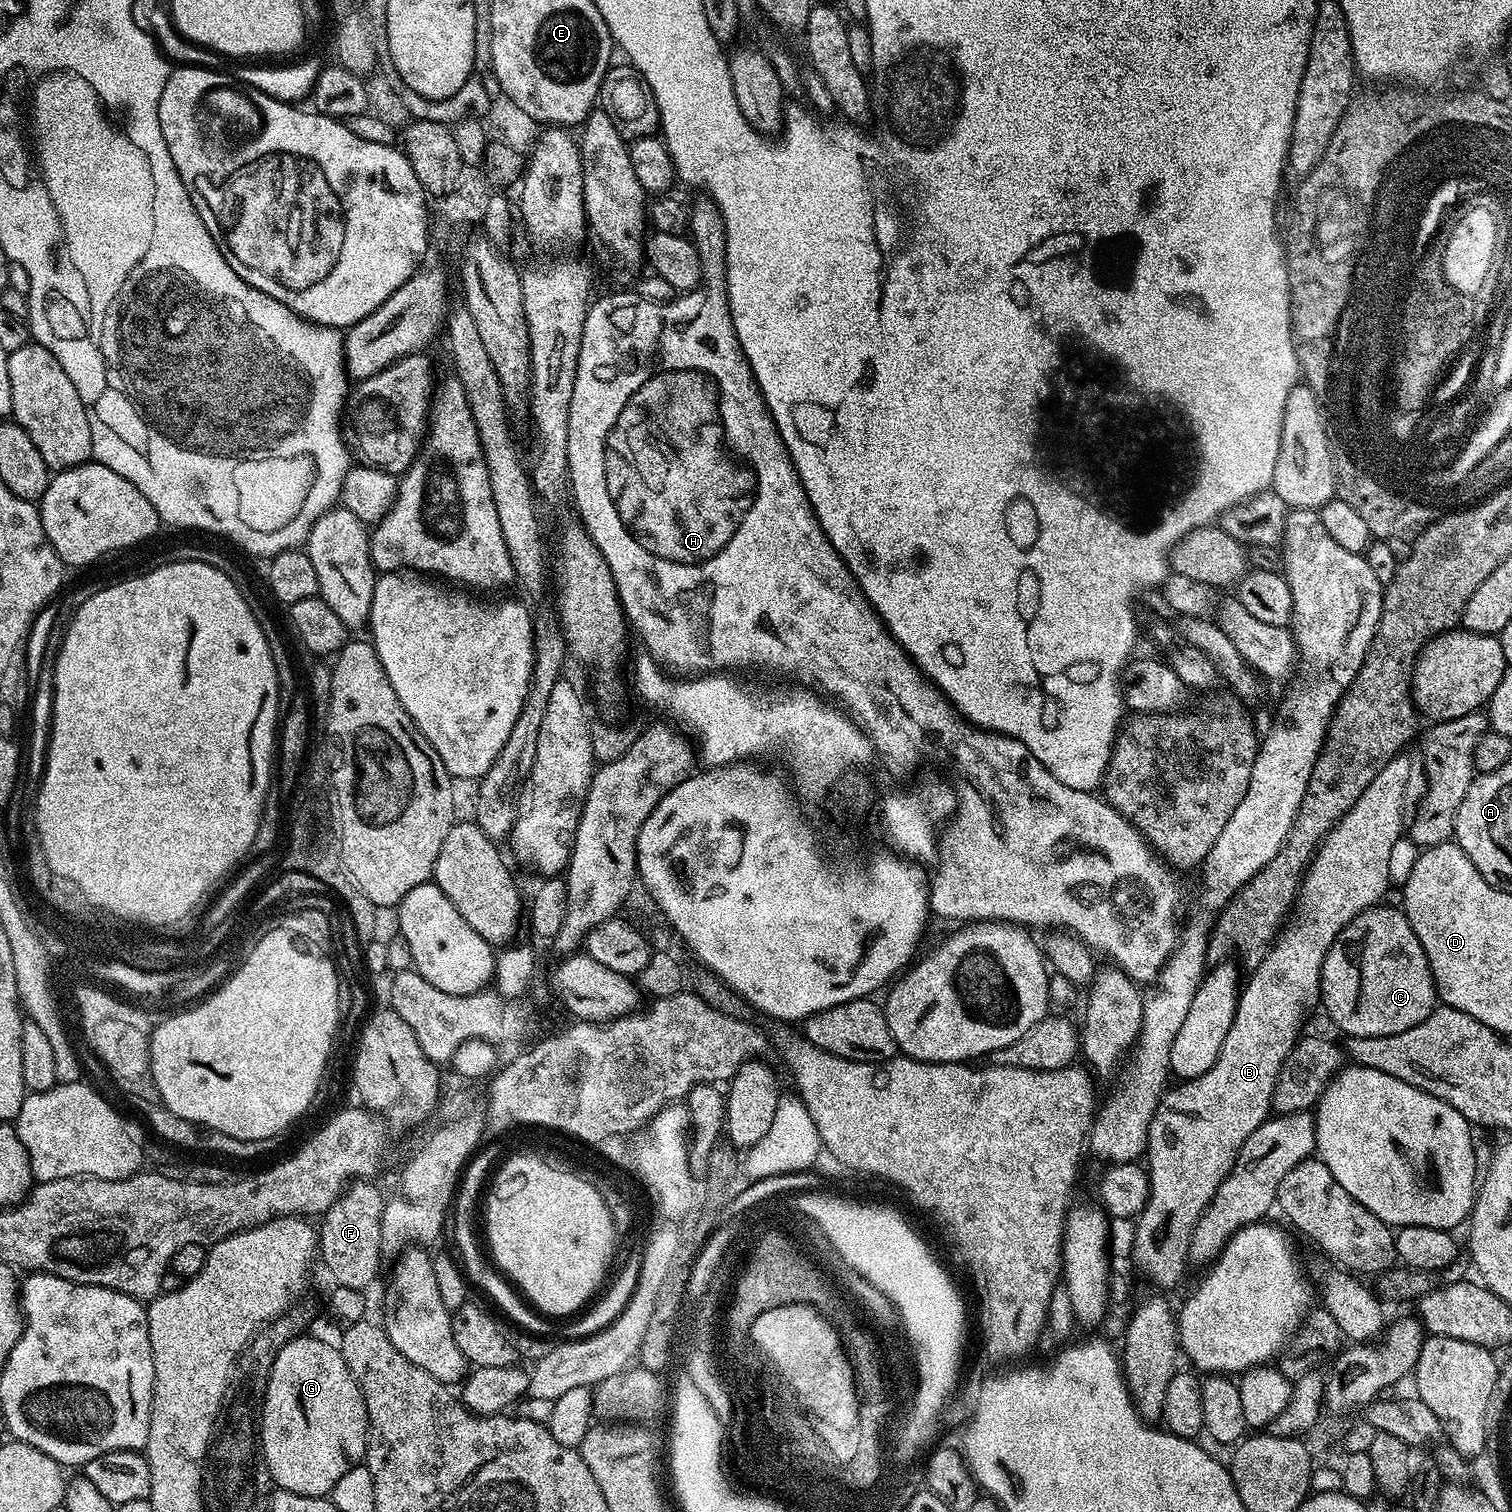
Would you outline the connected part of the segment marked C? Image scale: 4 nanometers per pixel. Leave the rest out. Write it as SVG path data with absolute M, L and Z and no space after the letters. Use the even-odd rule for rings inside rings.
M1387 906L1367 908L1342 929L1336 941L1329 946L1322 962L1319 1003L1322 1008L1324 1004L1329 1018L1344 1031L1345 1037L1374 1038L1402 1034L1402 1030L1418 1026L1418 1022L1422 1022L1432 1013L1438 1004L1436 983L1422 942L1418 942L1418 934L1414 934L1401 909Z

